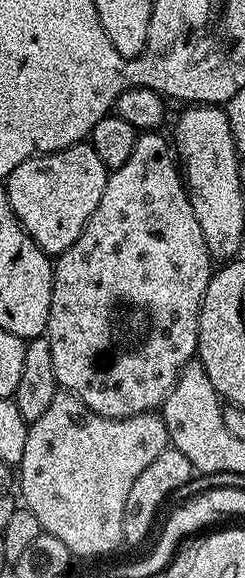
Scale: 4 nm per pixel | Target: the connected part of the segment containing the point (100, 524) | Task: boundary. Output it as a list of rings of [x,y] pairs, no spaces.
[[[56,391],[53,402],[41,418],[30,421],[25,438],[25,454],[17,466],[18,495],[22,503],[37,518],[40,529],[53,538],[61,538],[72,557],[107,556],[115,547],[123,544],[121,518],[125,518],[125,498],[137,474],[157,458],[169,446],[162,415],[142,412],[124,420],[105,418],[89,410],[70,392]]]

